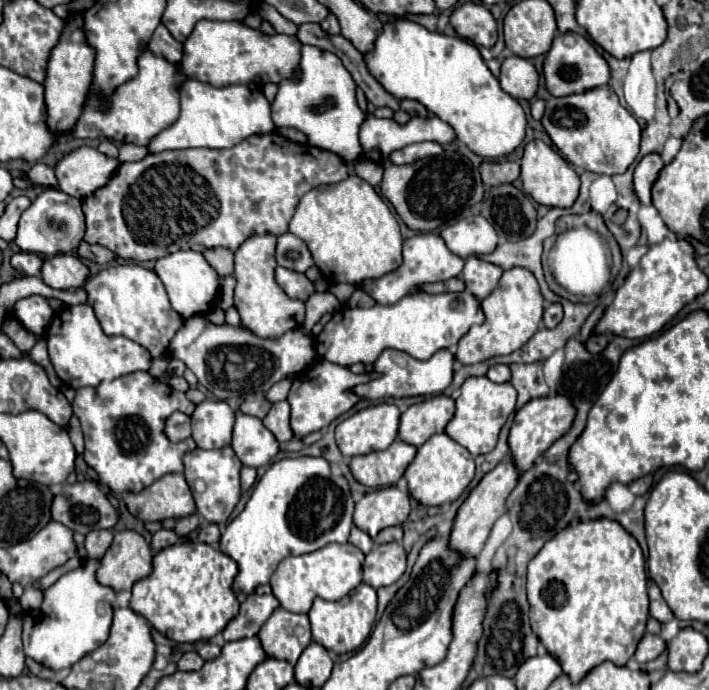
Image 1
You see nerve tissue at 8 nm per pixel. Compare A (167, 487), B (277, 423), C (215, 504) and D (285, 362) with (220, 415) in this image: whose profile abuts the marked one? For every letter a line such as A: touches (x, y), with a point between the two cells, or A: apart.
A: apart
B: apart
C: touches (211, 449)
D: touches (219, 399)

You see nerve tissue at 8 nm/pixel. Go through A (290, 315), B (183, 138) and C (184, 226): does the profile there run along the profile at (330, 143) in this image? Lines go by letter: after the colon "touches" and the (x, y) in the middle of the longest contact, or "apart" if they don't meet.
A: apart
B: touches (271, 116)
C: touches (329, 151)

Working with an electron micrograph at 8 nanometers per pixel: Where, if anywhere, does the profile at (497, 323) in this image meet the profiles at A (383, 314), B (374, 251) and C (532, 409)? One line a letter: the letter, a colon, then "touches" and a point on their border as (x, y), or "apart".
A: touches (472, 326)
B: apart
C: apart

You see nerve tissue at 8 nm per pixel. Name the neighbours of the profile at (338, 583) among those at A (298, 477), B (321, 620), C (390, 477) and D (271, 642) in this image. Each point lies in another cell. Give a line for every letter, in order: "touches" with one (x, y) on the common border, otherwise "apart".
A: touches (303, 554)
B: touches (332, 600)
C: apart
D: touches (291, 610)

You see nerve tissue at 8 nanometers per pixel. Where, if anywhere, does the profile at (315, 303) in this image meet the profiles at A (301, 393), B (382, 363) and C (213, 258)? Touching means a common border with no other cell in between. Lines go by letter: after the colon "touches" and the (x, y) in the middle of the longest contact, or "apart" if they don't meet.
A: apart
B: apart
C: apart

